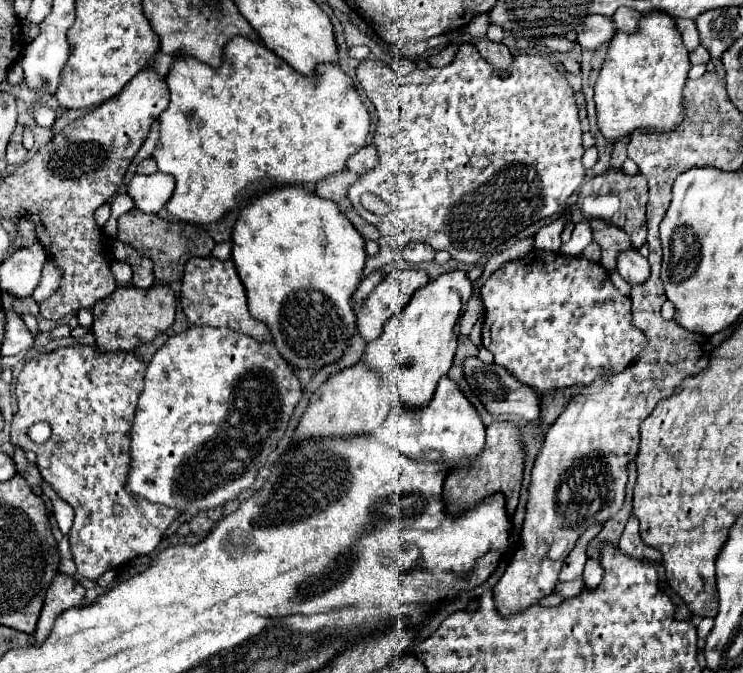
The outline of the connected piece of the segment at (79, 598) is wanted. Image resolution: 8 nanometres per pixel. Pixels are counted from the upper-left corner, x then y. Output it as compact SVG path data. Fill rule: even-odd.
M57 574L47 590L45 604L39 616L39 624L33 634L33 644L39 646L49 636L53 622L69 608L79 608L85 604L85 588L67 574Z

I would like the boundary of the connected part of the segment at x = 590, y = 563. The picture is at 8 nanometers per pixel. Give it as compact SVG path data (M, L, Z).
M587 560L583 571L583 578L586 584L586 587L589 589L599 586L601 582L601 576L603 576L603 568L597 560Z

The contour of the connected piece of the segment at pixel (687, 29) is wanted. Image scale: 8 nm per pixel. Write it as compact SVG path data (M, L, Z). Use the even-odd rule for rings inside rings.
M675 18L675 28L679 30L679 34L683 38L683 44L685 44L685 48L689 52L699 46L699 34L697 34L697 28L695 28L695 22L693 20Z

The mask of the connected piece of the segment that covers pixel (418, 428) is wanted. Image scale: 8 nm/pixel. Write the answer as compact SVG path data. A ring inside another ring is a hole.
M449 376L439 380L435 398L429 402L429 406L421 410L405 410L401 404L397 404L389 412L381 434L391 448L403 452L405 456L421 462L445 464L449 472L457 470L457 466L471 466L473 460L481 456L485 446L485 426L477 410L459 392L457 384Z

